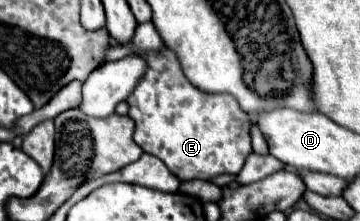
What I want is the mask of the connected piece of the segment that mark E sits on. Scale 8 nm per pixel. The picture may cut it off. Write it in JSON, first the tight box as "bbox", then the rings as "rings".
{"bbox":[127,49,253,181],"rings":[[[165,49],[163,53],[141,53],[149,69],[145,73],[145,79],[135,87],[135,91],[127,97],[129,103],[129,117],[135,121],[135,143],[145,151],[155,157],[159,157],[169,171],[179,177],[181,181],[191,181],[191,179],[213,179],[221,173],[239,173],[245,157],[253,151],[251,149],[251,135],[249,127],[251,121],[245,111],[241,111],[239,103],[227,95],[207,95],[193,87],[187,77],[183,75],[177,57]]]}

